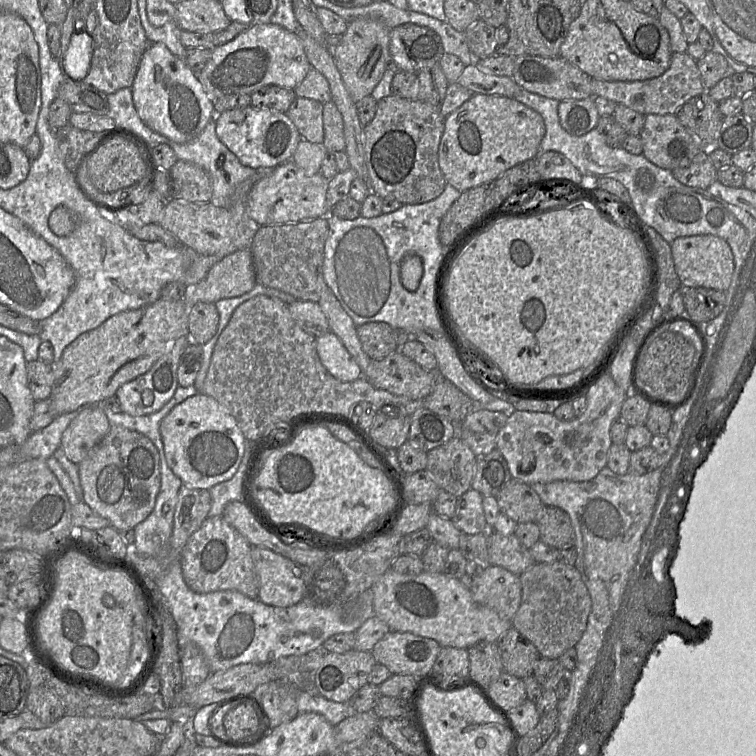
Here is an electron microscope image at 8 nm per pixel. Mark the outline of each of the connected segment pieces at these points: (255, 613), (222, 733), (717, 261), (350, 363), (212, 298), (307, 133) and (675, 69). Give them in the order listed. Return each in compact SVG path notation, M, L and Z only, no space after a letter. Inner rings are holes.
M180 559L172 561L165 575L153 581L159 587L163 595L163 604L175 621L178 646L181 647L187 643L196 644L201 649L212 672L227 670L239 664L266 663L281 657L305 654L322 648L322 644L332 635L354 633L366 620L375 616L371 588L330 606L317 606L300 601L289 607L274 607L234 590L207 594L192 591L183 579Z
M235 700L215 707L211 720L219 737L242 739L256 733L259 716L252 704Z
M714 235L679 237L671 244L675 270L683 286L696 286L726 291L734 272L734 256L729 244Z
M329 331L316 338L320 362L337 380L352 382L362 377L362 371L339 338Z
M250 248L231 253L209 270L206 277L190 287L187 303L216 303L225 298L234 298L249 292L257 283Z
M296 97L286 112L301 138L318 145L324 141L323 105L314 99Z
M687 52L673 53L668 69L658 77L643 81L601 81L592 79L593 97L600 96L617 104L623 104L643 114L675 115L691 98L707 90L703 85L697 61Z

